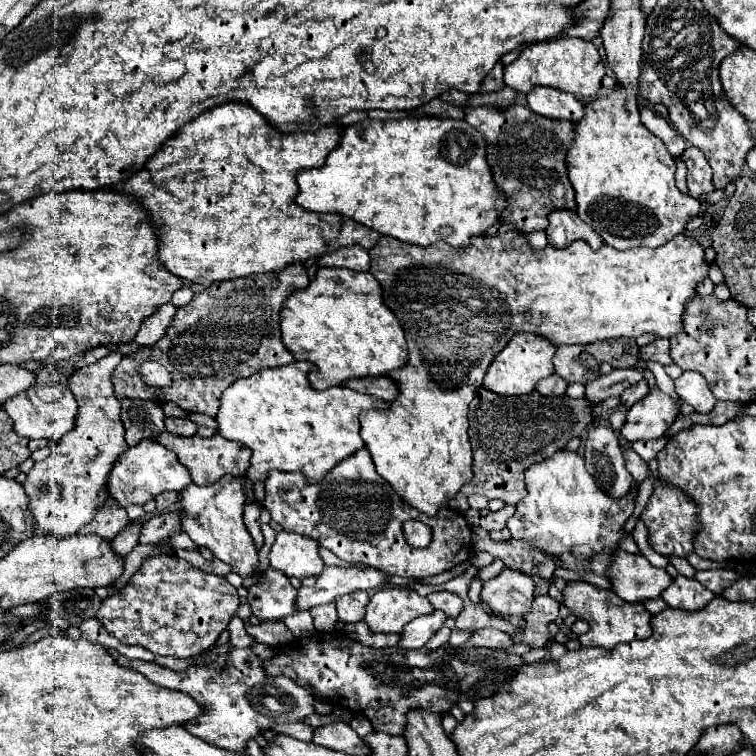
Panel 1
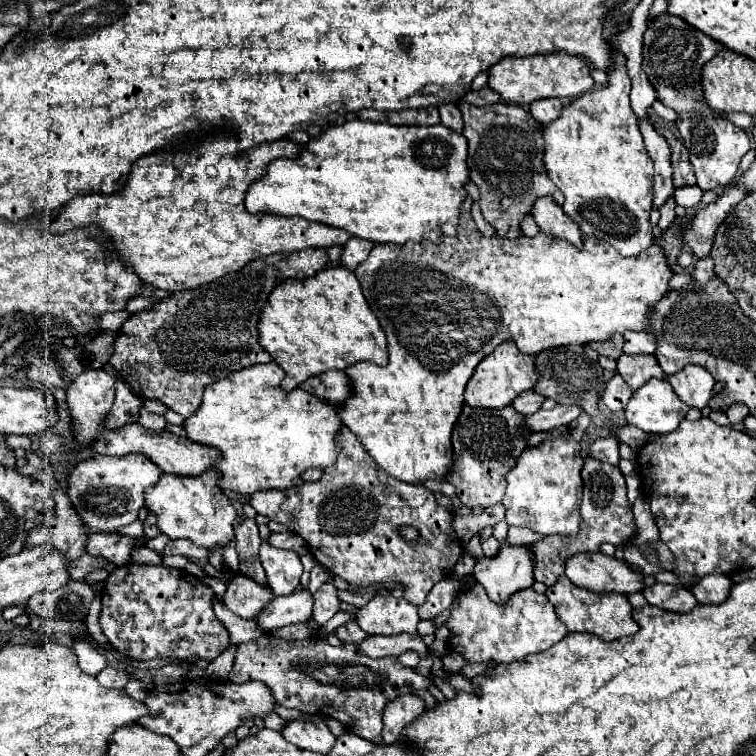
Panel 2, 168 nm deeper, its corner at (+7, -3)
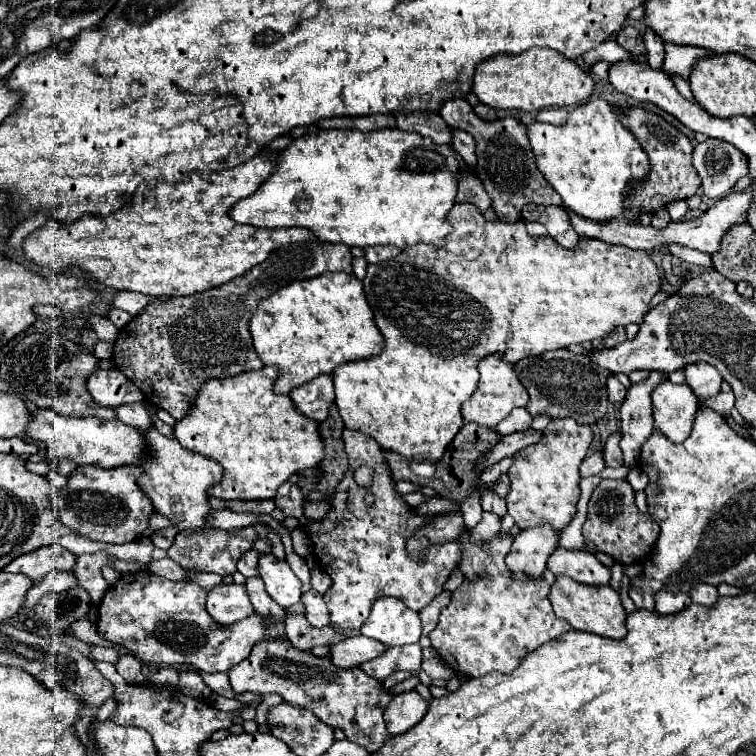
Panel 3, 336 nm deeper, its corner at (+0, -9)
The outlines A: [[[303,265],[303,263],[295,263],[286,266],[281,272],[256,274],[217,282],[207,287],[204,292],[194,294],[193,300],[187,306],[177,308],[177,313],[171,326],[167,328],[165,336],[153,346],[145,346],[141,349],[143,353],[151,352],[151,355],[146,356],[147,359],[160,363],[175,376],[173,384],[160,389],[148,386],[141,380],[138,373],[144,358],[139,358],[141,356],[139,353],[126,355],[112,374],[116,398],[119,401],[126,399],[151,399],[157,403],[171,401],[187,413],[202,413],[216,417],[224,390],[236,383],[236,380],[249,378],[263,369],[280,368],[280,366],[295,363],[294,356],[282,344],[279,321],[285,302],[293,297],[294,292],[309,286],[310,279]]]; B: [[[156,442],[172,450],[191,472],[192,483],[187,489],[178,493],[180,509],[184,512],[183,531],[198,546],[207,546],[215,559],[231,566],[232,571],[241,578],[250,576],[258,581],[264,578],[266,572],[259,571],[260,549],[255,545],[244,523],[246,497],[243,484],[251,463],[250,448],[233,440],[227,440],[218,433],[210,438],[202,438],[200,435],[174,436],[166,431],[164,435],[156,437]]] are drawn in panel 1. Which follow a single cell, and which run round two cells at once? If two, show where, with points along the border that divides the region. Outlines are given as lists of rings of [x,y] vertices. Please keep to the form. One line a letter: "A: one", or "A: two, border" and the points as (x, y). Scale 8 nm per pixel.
A: one
B: two, border (245, 478), (243, 476), (226, 474), (218, 482), (208, 485), (192, 483)

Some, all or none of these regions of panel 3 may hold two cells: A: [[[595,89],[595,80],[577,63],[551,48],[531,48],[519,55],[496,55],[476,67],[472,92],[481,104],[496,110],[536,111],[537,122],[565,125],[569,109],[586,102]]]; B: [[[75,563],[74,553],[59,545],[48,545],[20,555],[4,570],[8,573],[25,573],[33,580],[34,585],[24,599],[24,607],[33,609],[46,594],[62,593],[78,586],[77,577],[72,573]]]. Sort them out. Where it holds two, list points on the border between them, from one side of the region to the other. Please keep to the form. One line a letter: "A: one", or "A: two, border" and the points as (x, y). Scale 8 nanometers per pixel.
A: two, border (568, 109), (566, 107), (549, 107), (537, 112)
B: two, border (71, 570), (54, 569), (34, 584)

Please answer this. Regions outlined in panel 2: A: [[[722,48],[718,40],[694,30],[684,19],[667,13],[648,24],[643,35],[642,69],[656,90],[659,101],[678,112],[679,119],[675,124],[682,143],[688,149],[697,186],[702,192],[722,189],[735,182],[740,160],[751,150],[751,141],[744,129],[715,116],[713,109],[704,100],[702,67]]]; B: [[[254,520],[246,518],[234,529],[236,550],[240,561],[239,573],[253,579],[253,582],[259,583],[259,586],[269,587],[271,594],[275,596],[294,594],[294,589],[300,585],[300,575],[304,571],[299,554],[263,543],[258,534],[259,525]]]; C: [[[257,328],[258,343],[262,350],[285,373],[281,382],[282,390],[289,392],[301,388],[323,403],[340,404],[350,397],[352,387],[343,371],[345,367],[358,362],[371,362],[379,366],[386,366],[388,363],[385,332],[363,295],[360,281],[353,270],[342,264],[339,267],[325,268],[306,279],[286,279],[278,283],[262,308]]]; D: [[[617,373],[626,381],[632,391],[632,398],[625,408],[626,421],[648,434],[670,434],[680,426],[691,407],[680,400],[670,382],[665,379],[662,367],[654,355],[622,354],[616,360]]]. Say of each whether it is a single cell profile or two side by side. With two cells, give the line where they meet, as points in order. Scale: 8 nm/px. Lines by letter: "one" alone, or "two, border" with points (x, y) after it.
A: one
B: two, border (263, 544), (259, 547), (258, 558), (264, 571), (267, 585)
C: two, border (342, 370), (324, 370), (319, 374), (306, 378), (299, 387)
D: two, border (664, 379), (649, 378), (632, 394)

